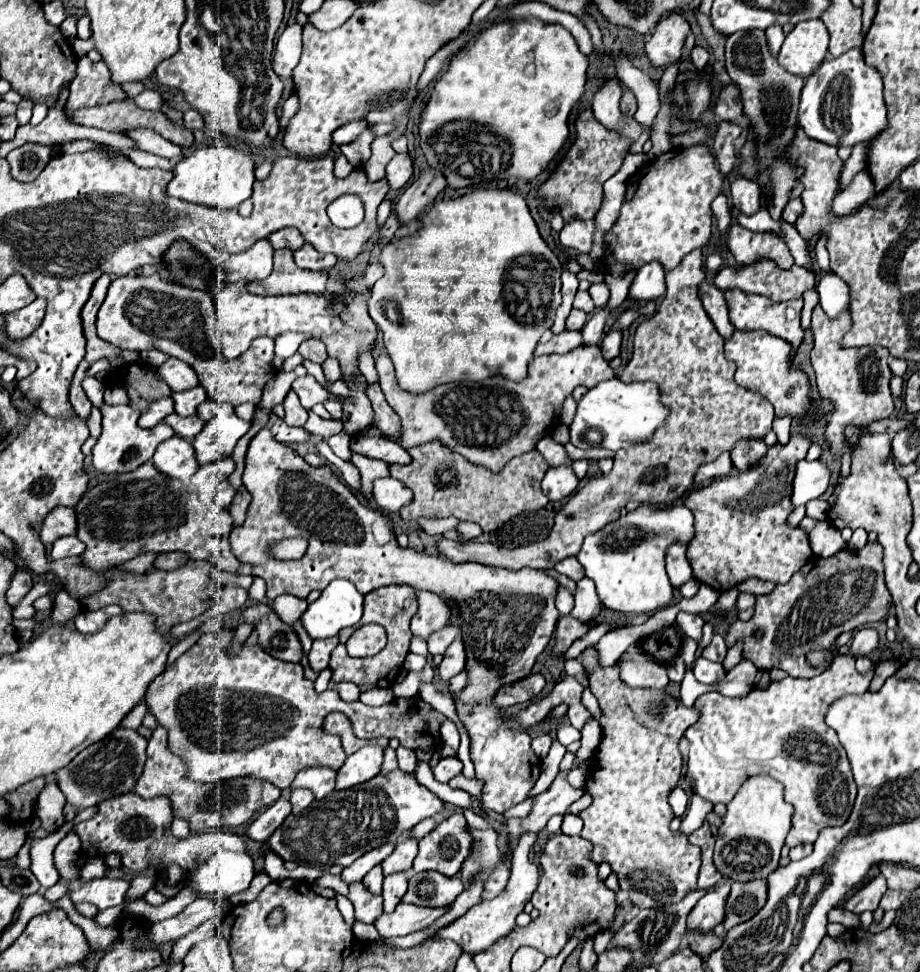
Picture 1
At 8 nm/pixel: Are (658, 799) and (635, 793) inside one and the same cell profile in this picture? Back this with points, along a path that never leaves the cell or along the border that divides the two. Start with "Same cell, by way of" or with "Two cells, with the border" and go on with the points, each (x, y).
Same cell, by way of (646, 795)

